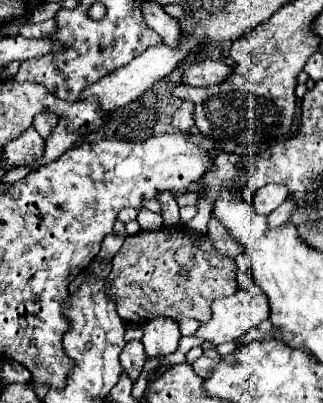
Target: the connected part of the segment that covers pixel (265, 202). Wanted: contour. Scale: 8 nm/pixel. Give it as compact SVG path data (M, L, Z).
M264 185L256 193L252 207L258 215L270 215L278 205L284 203L286 197L288 197L288 189L284 185Z

